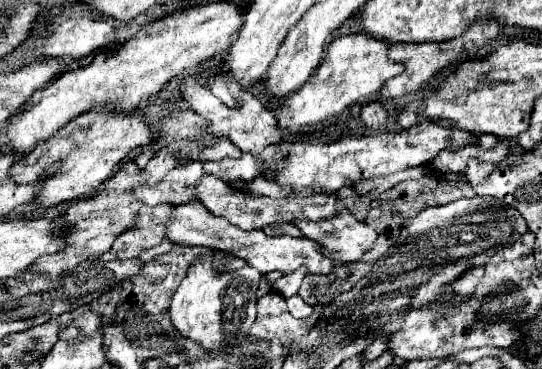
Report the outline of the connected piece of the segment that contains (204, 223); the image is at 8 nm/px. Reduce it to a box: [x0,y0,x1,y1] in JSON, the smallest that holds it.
[167,200,333,274]

